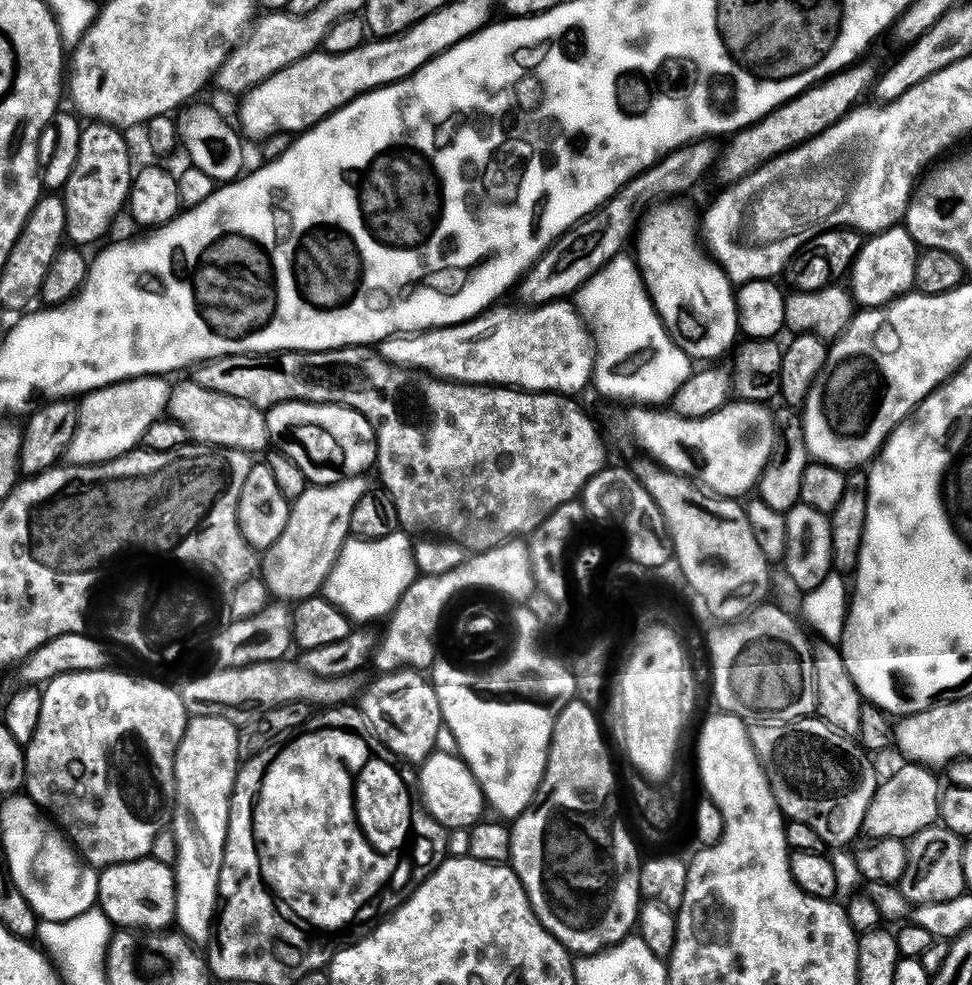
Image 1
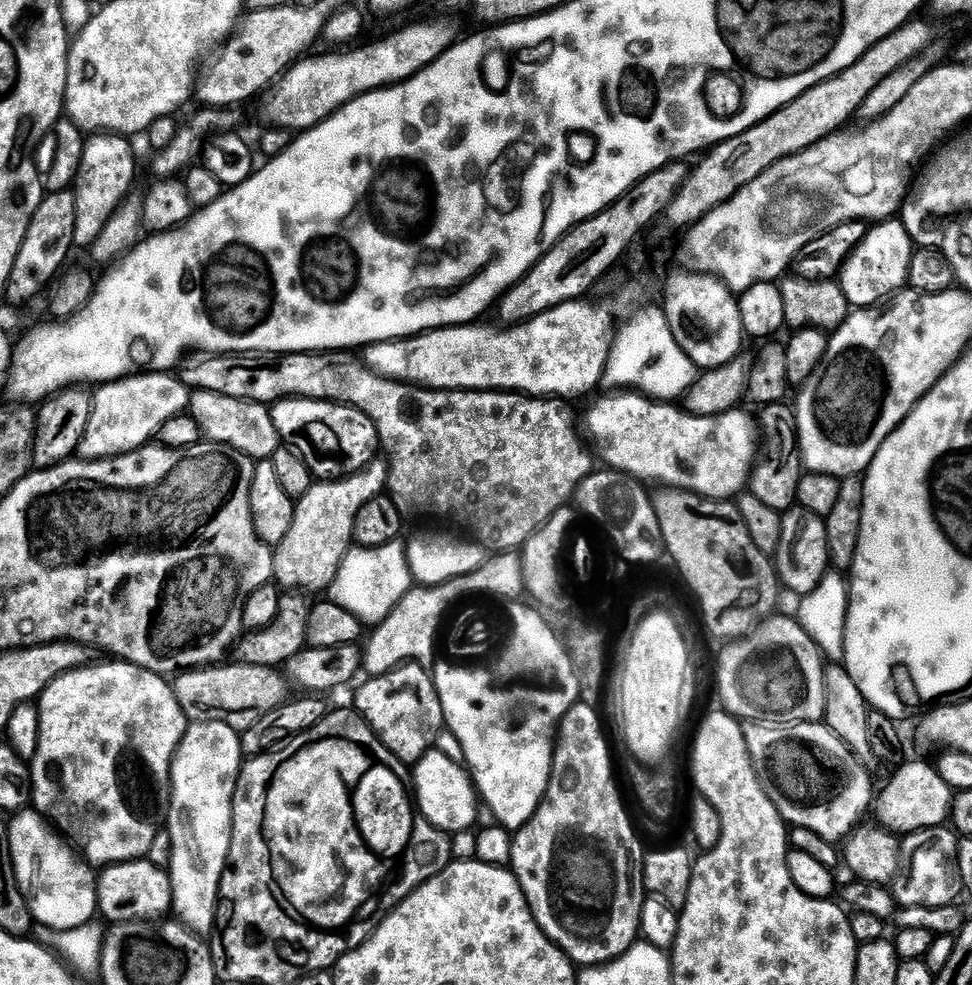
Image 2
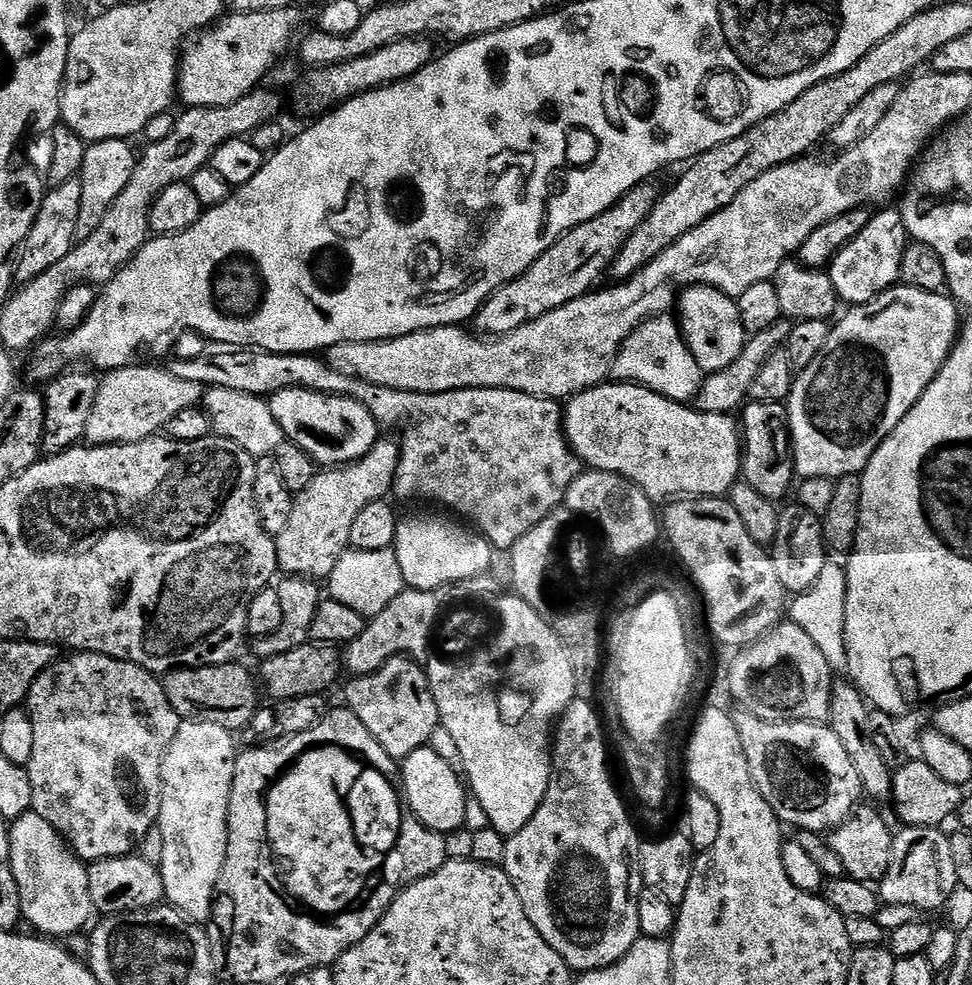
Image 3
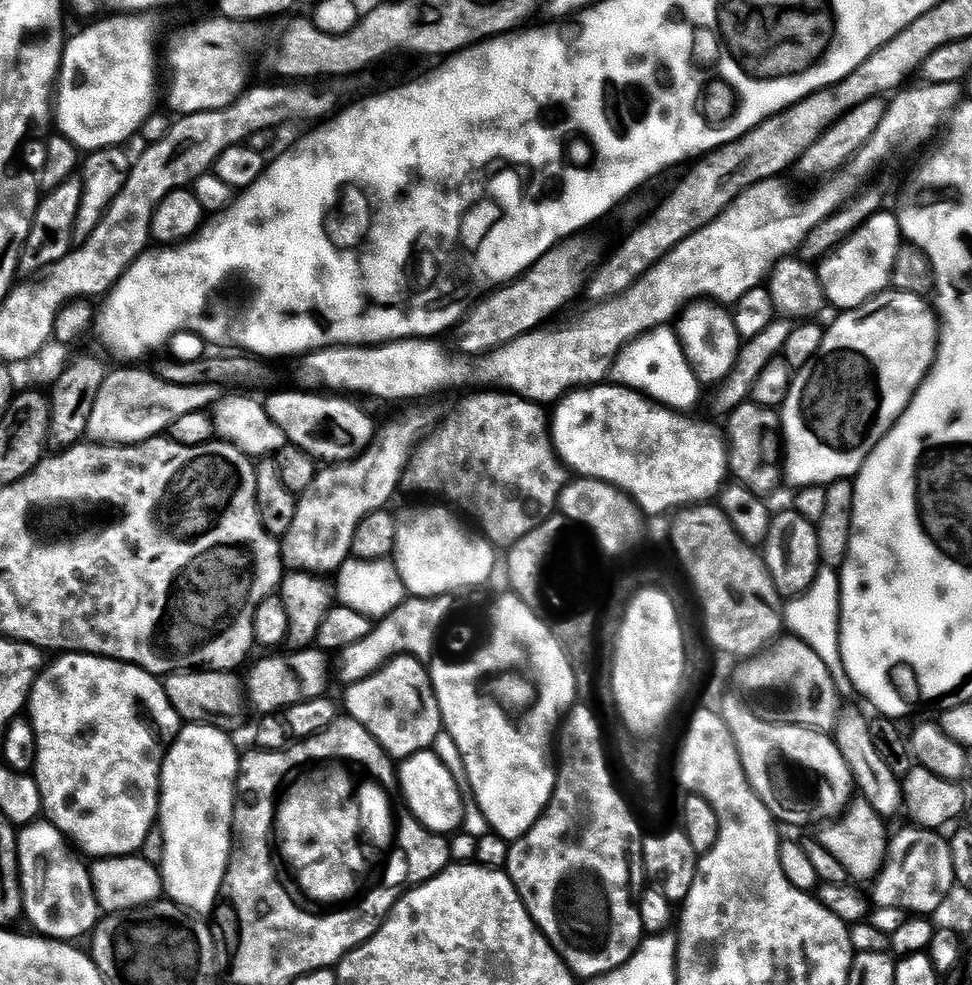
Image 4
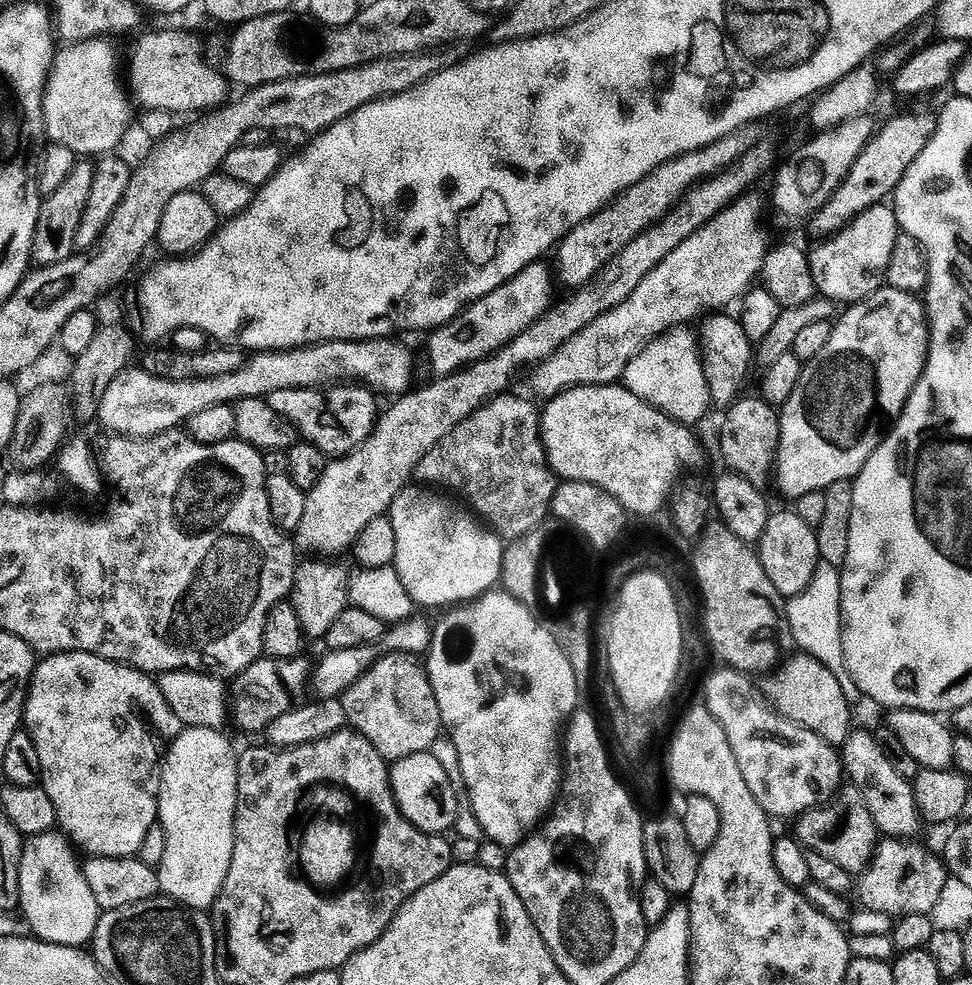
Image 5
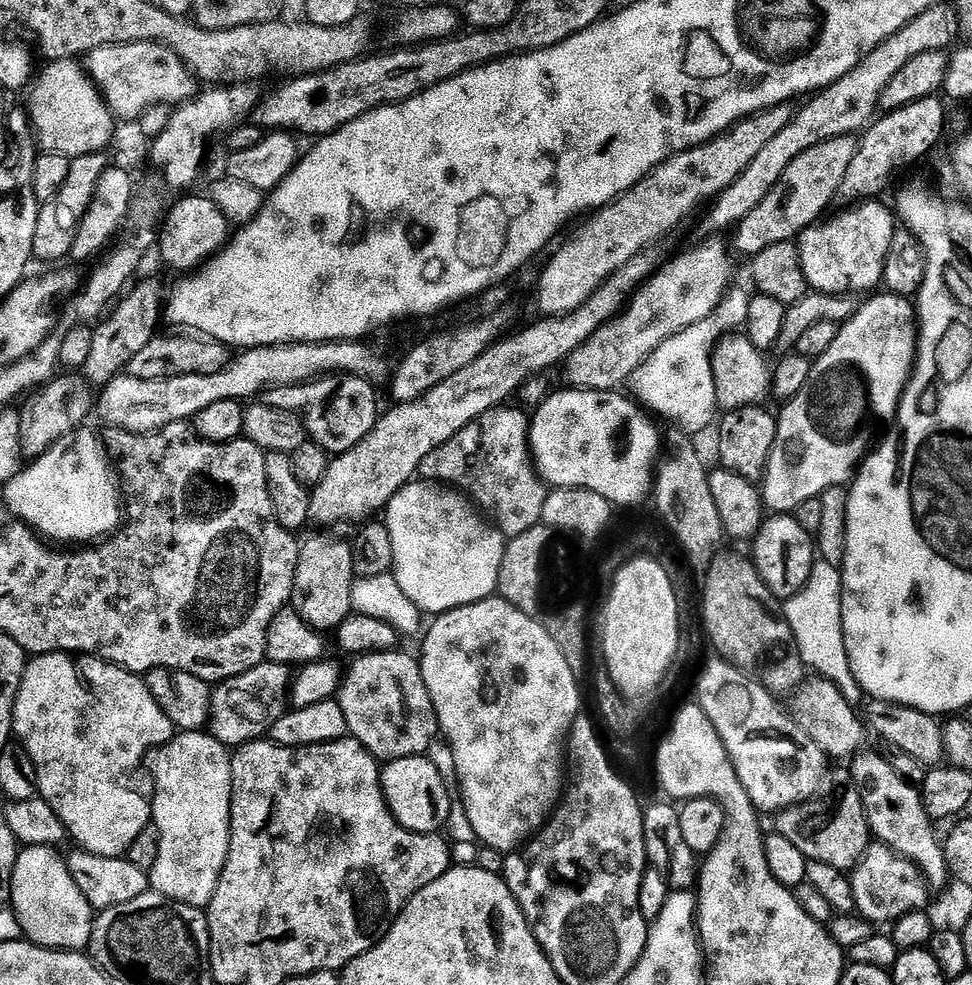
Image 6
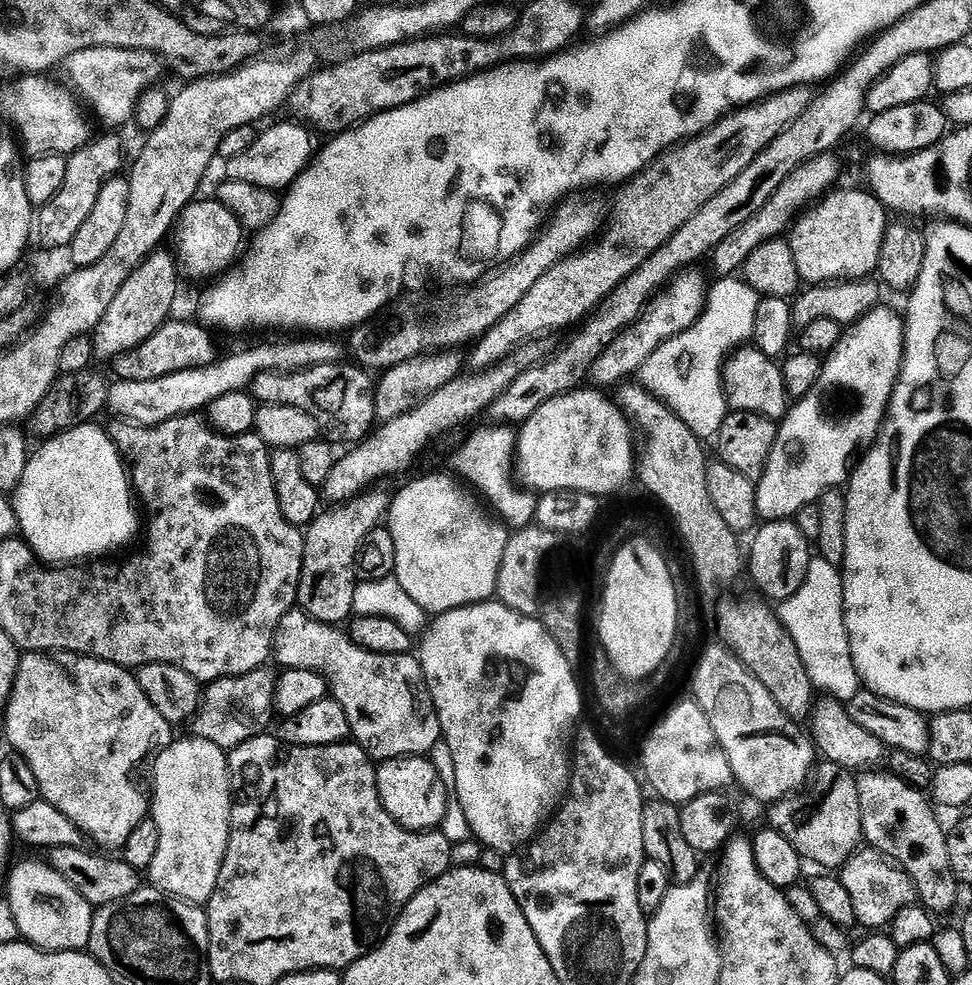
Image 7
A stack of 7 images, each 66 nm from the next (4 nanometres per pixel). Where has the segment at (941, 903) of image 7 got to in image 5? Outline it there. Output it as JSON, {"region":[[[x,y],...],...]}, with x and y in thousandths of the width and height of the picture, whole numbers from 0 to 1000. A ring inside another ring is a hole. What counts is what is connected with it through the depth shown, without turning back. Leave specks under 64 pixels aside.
{"region":[[[880,742],[866,757],[866,780],[871,791],[887,806],[895,826],[899,830],[902,842],[914,851],[938,851],[949,838],[947,820],[942,816],[942,801],[907,765],[907,757],[903,757],[900,746],[895,742]]]}

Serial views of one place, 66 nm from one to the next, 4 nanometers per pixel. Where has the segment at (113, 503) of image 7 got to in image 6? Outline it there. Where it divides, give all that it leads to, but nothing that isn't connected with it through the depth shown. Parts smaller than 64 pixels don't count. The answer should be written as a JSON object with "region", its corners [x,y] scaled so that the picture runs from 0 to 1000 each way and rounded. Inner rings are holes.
{"region":[[[78,437],[64,444],[47,461],[36,464],[9,491],[3,492],[2,499],[4,499],[5,508],[3,511],[9,521],[17,529],[28,532],[34,540],[42,545],[48,546],[50,544],[51,547],[63,548],[66,552],[72,551],[73,548],[99,550],[104,546],[114,545],[124,535],[126,512],[123,516],[123,504],[126,508],[126,491],[121,486],[116,464],[113,462],[108,448],[104,447],[95,439]]]}

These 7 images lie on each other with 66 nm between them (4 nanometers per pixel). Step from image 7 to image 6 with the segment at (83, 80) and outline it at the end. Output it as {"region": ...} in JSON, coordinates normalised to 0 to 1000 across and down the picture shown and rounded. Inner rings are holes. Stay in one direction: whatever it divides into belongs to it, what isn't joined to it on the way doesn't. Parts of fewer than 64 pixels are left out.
{"region":[[[114,45],[90,54],[88,73],[120,123],[143,123],[155,106],[184,108],[204,93],[204,82],[169,45]]]}

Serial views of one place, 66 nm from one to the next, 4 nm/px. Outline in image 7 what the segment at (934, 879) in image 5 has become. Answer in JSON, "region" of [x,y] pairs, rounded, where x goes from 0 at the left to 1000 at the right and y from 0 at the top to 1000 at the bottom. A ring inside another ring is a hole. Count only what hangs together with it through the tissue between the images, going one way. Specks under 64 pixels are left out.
{"region":[[[893,859],[888,863],[883,863],[867,881],[862,885],[863,893],[874,908],[874,913],[879,916],[879,928],[882,929],[881,937],[889,944],[909,944],[918,937],[918,933],[933,918],[943,917],[944,911],[942,901],[938,892],[922,880],[914,870]]]}

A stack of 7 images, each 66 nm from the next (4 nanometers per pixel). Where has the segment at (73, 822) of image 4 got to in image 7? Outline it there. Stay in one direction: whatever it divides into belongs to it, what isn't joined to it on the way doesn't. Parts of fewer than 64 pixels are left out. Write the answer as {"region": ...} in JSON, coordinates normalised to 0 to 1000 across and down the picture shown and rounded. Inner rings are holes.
{"region":[[[25,662],[22,665],[19,684],[12,697],[12,707],[8,711],[8,721],[3,724],[2,731],[4,731],[4,743],[8,746],[8,755],[12,758],[9,760],[15,766],[27,770],[27,774],[31,774],[31,782],[35,782],[35,790],[39,790],[41,807],[44,812],[51,818],[64,822],[64,826],[68,826],[68,830],[72,830],[72,835],[76,835],[76,839],[80,839],[92,854],[96,853],[97,856],[104,857],[107,860],[104,862],[128,862],[130,851],[134,851],[134,847],[142,840],[142,835],[151,832],[154,828],[153,809],[150,807],[149,801],[147,804],[136,793],[136,783],[144,775],[151,773],[157,766],[158,761],[140,761],[140,741],[144,741],[144,745],[146,745],[144,751],[150,751],[157,760],[166,754],[166,752],[164,753],[165,747],[169,747],[172,743],[175,743],[175,737],[171,733],[171,729],[167,729],[167,725],[163,725],[158,713],[154,713],[154,709],[150,709],[143,689],[133,679],[121,676],[120,674],[114,674],[108,670],[102,670],[96,666],[80,666],[77,664],[62,664],[57,666],[47,662]]]}

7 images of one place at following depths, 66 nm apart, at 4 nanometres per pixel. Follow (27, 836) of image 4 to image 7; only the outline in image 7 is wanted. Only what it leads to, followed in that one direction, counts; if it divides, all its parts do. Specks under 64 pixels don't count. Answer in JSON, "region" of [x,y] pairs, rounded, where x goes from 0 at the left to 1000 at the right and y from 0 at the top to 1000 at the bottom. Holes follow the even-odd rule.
{"region":[[[27,873],[15,881],[16,878],[6,889],[8,892],[6,915],[13,925],[20,949],[28,957],[37,962],[44,962],[47,966],[80,966],[90,963],[97,929],[96,919],[91,918],[88,912],[84,912],[84,908],[80,908],[80,904],[76,904],[76,899],[72,899],[72,895],[68,895],[68,891],[64,891],[64,887],[60,887],[47,875],[41,874],[40,877],[37,873]]]}

